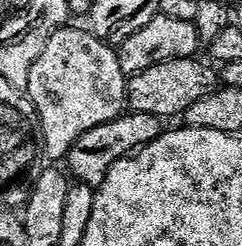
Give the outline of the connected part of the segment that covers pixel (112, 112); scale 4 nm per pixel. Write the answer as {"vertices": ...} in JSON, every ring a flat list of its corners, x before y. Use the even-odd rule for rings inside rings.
{"vertices":[[65,27,55,30,53,33,46,37,46,43,43,51,38,55,35,62,30,67,29,83,26,90,28,98,34,103,36,108,36,116,40,118,41,135,43,137,43,148,52,157,60,157,60,159,67,158,68,153,72,149,72,144,78,140,82,135,86,135,86,131,90,131,94,127,102,127,102,123,110,123,116,117,121,116,126,109,126,95,127,84,126,76,124,75,122,68,119,67,119,55,117,50,113,48,109,42,99,41,94,34,87,28,84,29,72,29,73,27]]}

